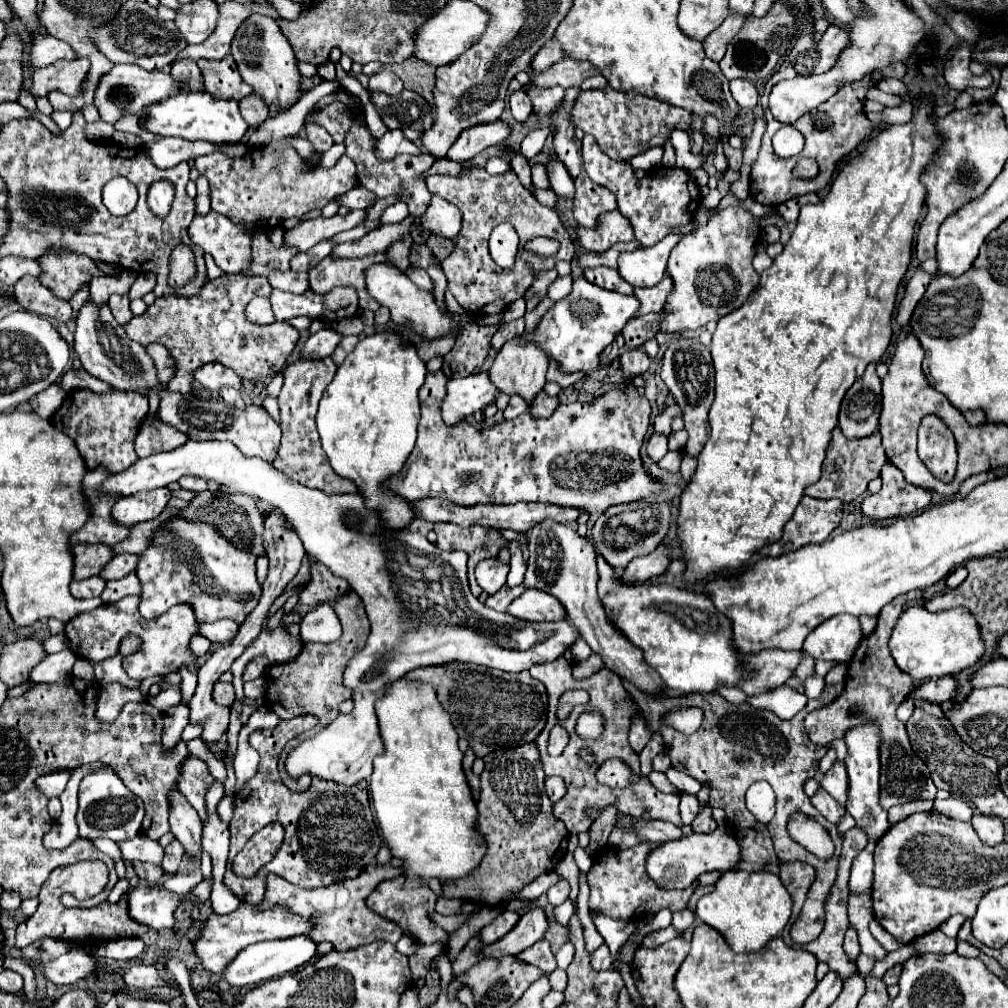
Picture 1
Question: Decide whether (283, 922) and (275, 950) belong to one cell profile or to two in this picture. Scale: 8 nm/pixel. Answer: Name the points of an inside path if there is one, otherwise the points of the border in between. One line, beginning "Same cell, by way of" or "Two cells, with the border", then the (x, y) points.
Two cells, with the border (220, 975), (225, 966), (228, 966), (228, 963), (242, 949), (248, 948), (248, 945), (305, 934)

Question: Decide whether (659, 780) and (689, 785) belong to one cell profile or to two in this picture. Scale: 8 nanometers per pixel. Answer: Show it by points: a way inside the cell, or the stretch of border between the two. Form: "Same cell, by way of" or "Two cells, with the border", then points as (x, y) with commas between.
Two cells, with the border (666, 773), (668, 781), (670, 781), (672, 785), (675, 785), (676, 789), (681, 791), (681, 794)

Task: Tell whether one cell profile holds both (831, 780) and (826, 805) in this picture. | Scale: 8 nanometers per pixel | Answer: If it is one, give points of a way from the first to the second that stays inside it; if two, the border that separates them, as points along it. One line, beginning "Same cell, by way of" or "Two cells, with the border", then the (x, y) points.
Two cells, with the border (821, 788), (826, 793), (829, 793), (829, 796), (832, 796), (834, 799), (836, 799), (836, 801), (841, 802), (841, 804), (844, 806)

